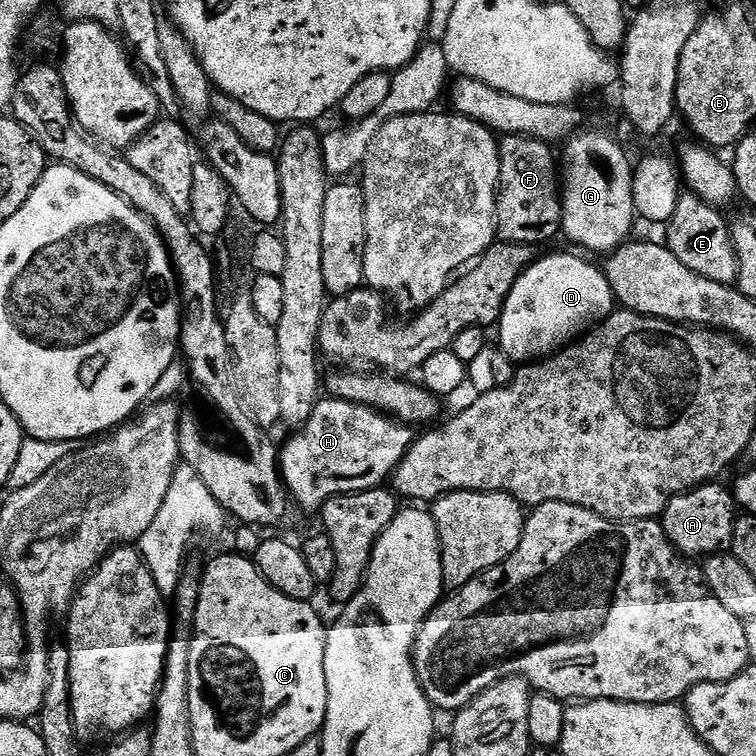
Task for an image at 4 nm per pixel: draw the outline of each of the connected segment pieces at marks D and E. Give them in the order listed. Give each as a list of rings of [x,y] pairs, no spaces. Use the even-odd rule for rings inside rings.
[[[560,252],[557,256],[543,256],[533,260],[532,265],[520,275],[518,282],[514,282],[514,290],[510,290],[500,312],[498,348],[513,362],[543,360],[560,349],[567,348],[577,338],[595,328],[601,320],[607,320],[614,311],[612,287],[597,265],[595,268],[594,265],[587,264],[583,255],[567,256],[566,253]]]
[[[691,194],[681,195],[678,206],[671,220],[666,225],[668,240],[666,247],[682,262],[682,266],[690,266],[694,274],[702,274],[702,278],[710,278],[710,282],[722,282],[735,285],[738,278],[738,258],[732,245],[732,233],[729,221],[719,207],[707,204],[702,198]]]

